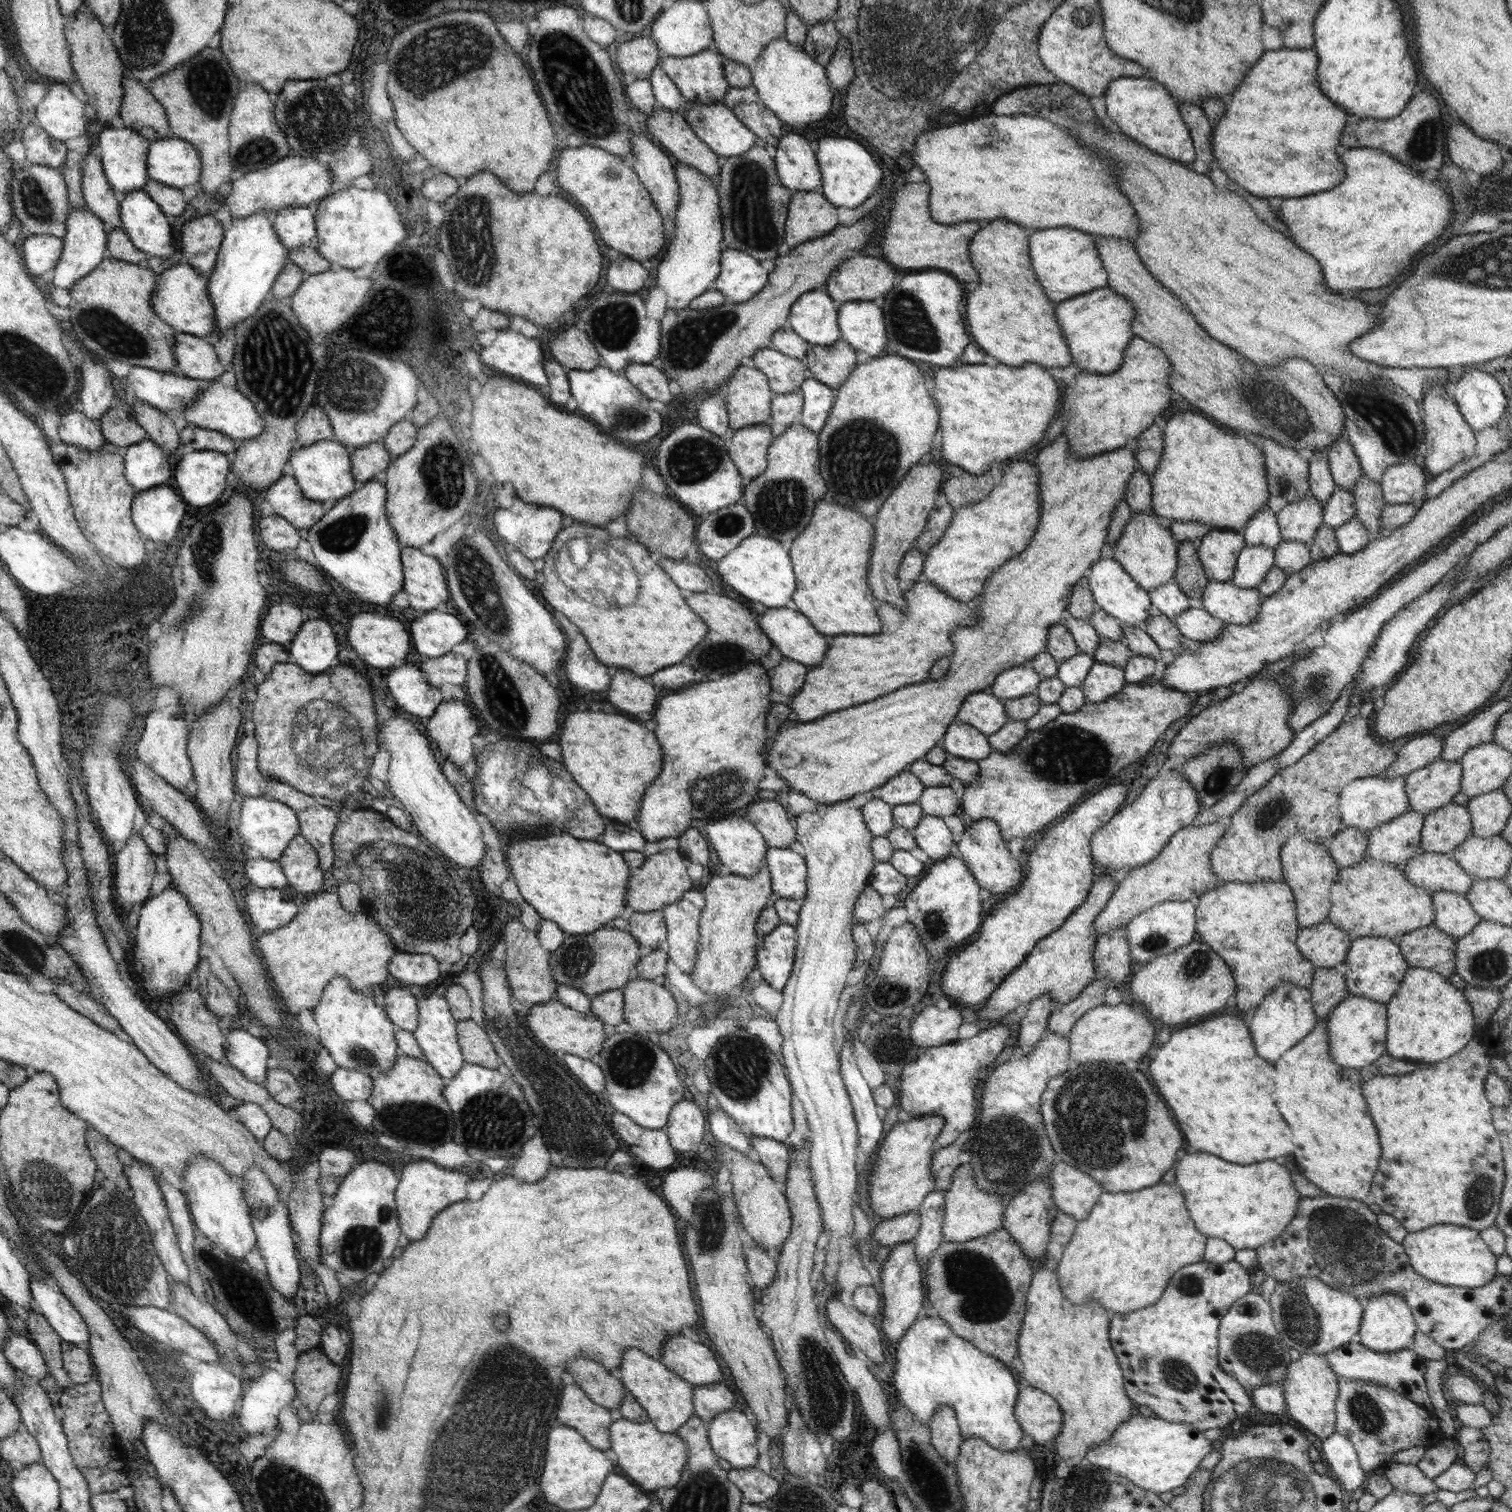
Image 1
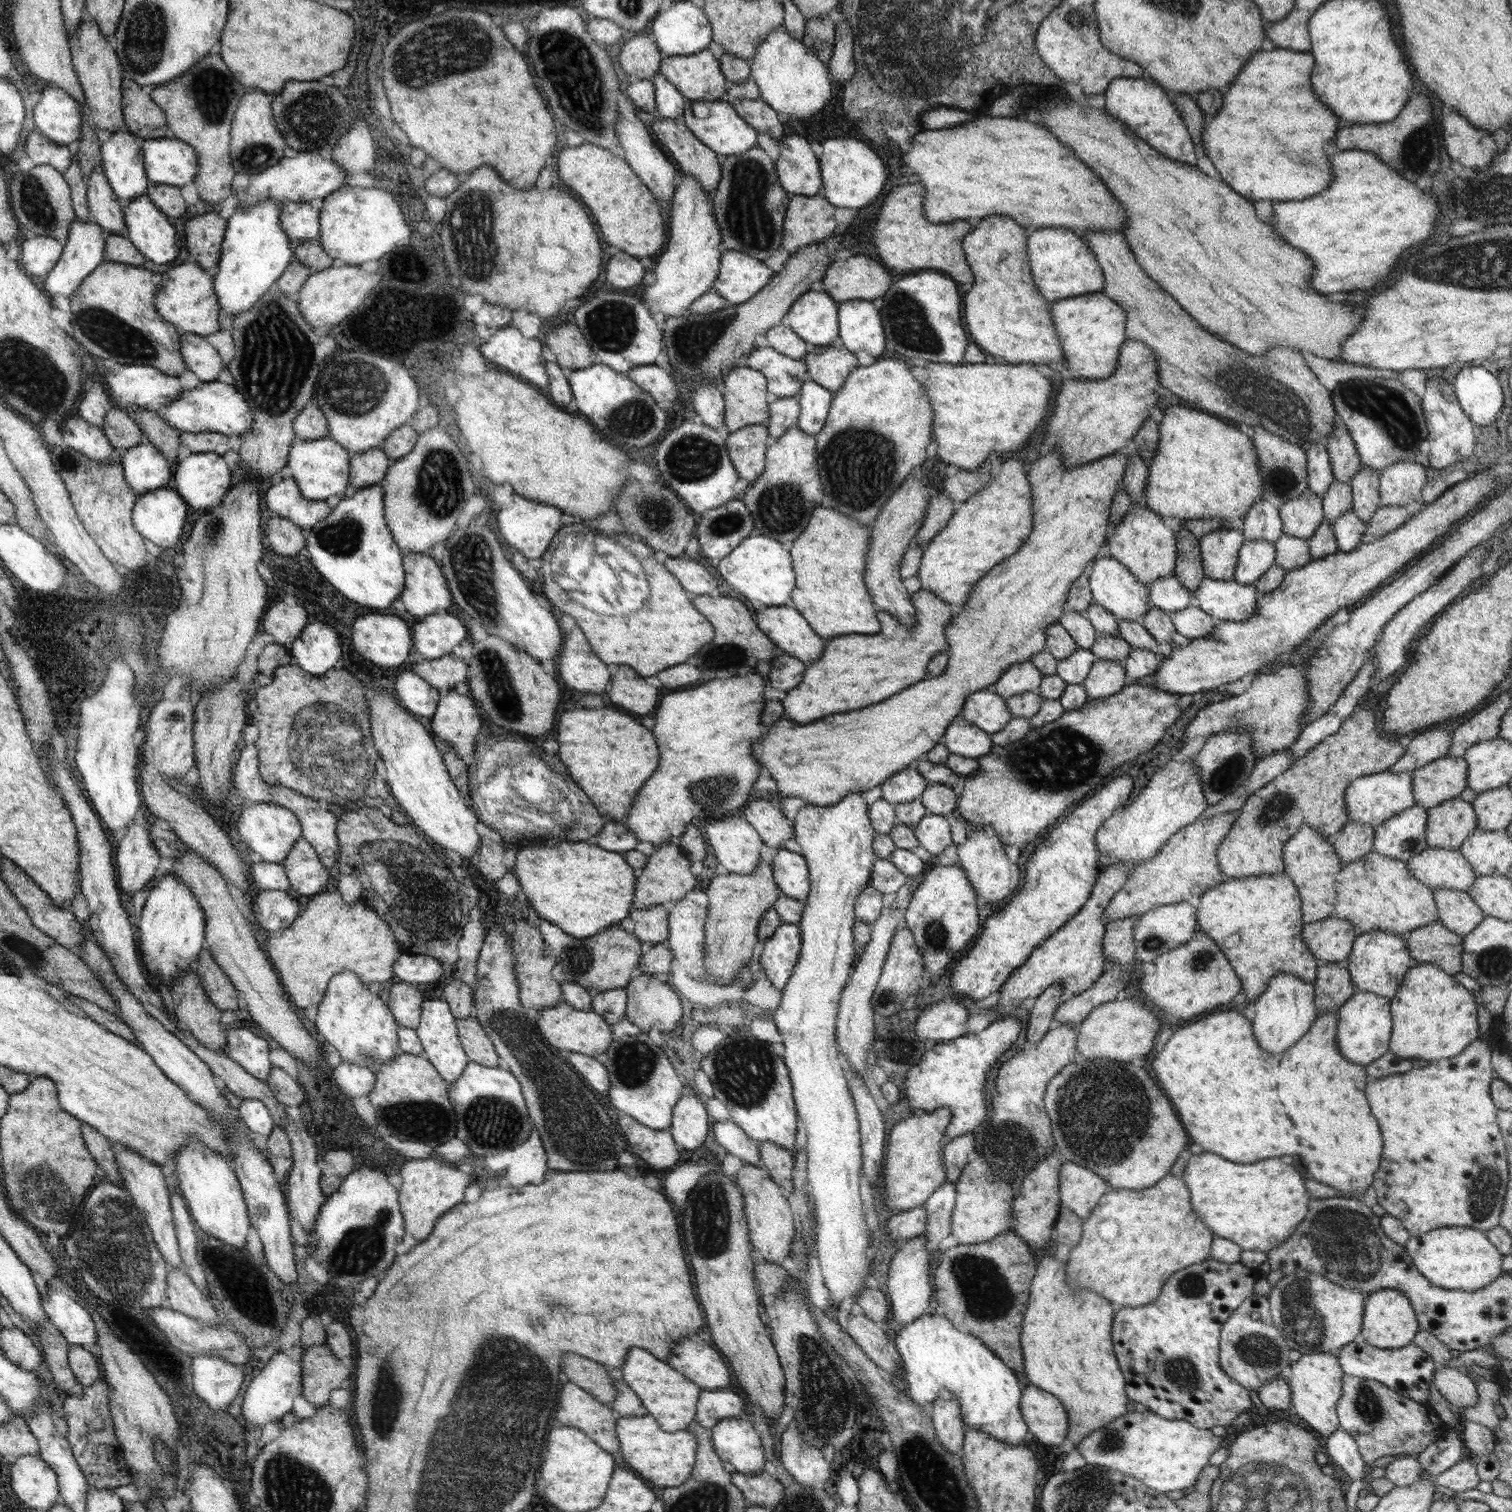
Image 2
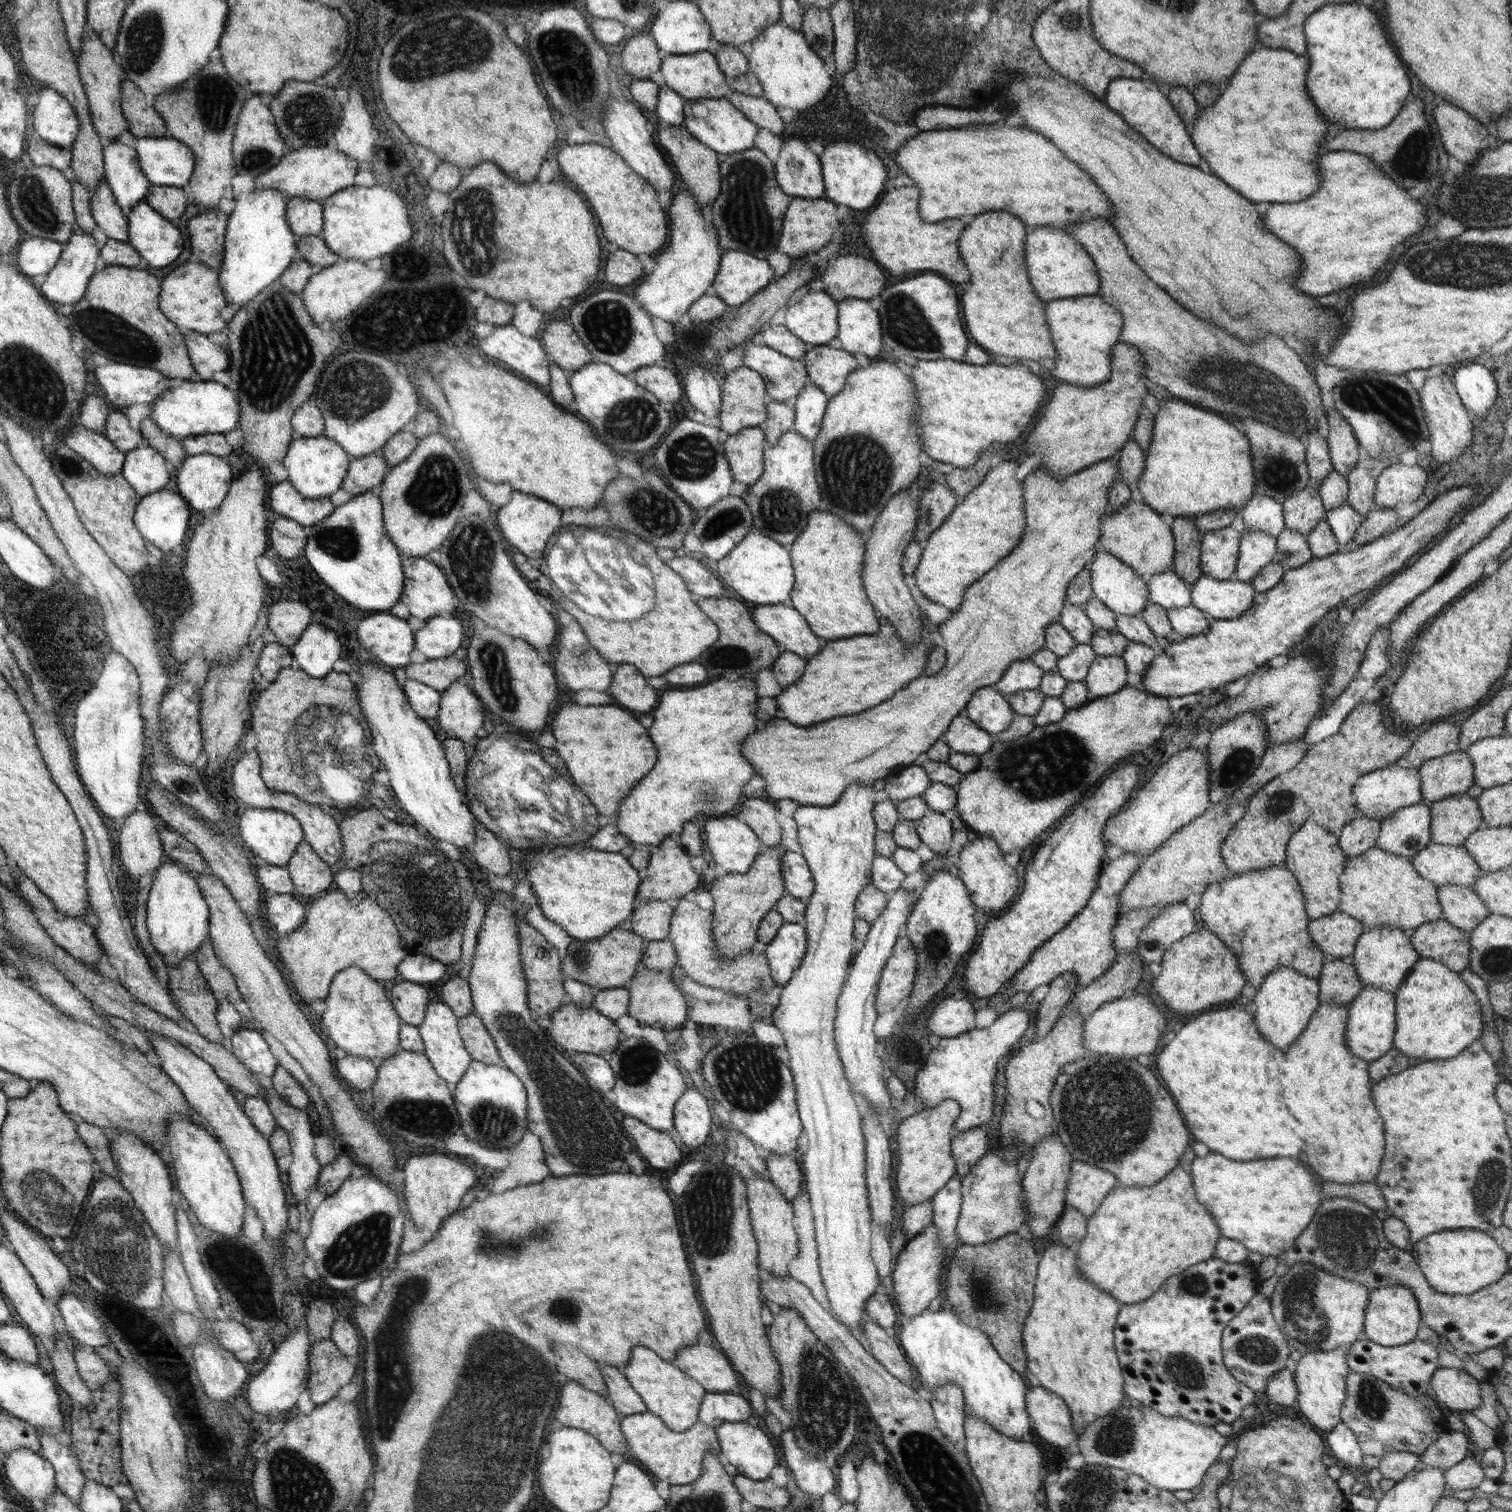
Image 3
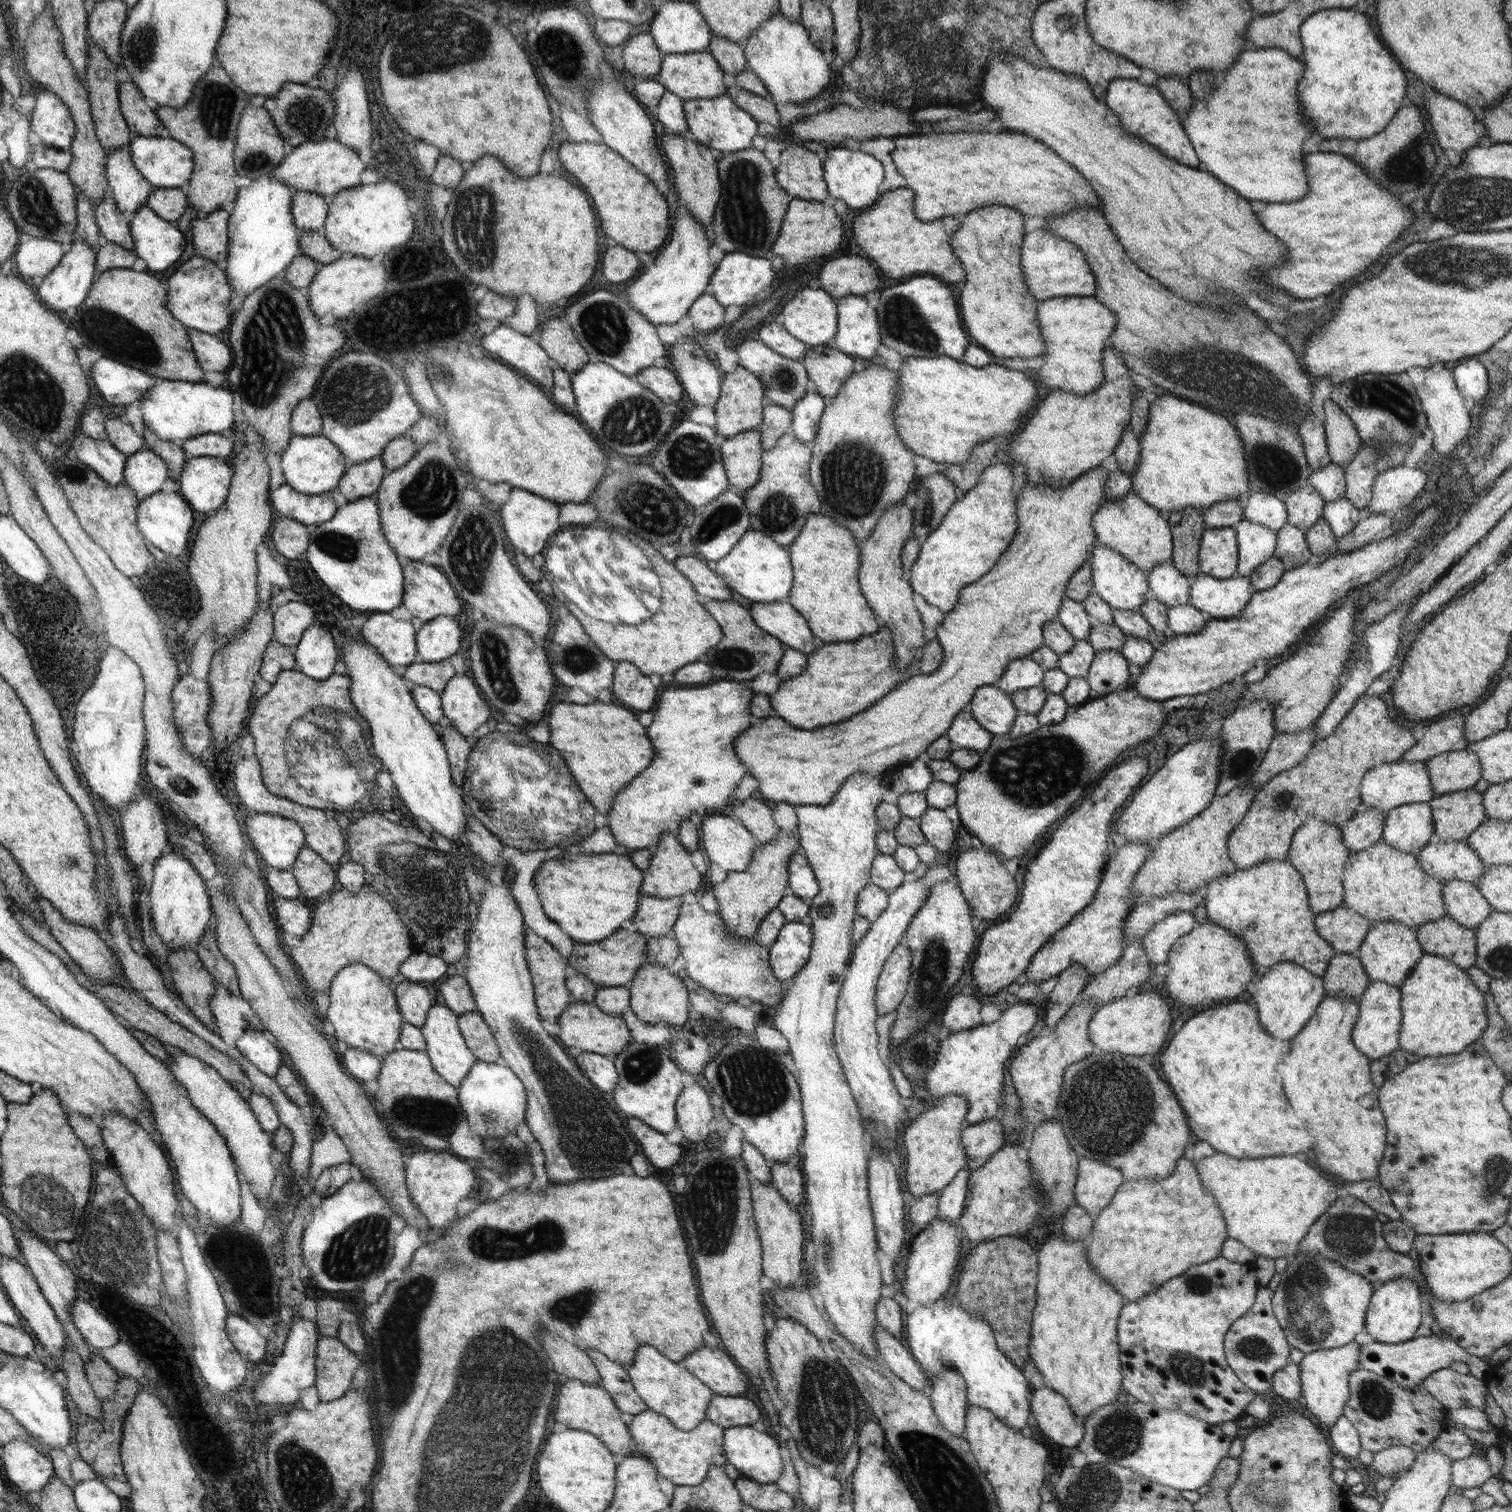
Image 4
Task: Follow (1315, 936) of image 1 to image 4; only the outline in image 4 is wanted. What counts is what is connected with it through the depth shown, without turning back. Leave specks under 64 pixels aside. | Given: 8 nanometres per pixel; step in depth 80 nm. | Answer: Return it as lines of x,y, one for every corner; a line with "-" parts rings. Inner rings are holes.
1345,905
1332,911
1316,915
1314,919
1318,935
1328,942
1328,945
1343,954
1357,954
1370,927
1365,917

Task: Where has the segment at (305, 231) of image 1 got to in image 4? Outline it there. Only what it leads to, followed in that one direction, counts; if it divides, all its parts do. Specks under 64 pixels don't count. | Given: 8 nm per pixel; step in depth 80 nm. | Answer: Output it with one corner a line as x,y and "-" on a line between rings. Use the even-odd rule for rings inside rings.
307,190
294,194
294,215
296,228
299,230
322,231
326,224
328,212
328,198

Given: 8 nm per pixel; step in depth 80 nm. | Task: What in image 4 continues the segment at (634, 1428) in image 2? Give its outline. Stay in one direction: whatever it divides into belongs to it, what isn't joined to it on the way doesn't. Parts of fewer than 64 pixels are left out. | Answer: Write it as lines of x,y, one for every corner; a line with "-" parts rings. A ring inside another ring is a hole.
647,1409
635,1415
634,1420
628,1424
631,1427
632,1439
640,1447
639,1455
649,1458
660,1472
660,1477
671,1480
675,1486
698,1486
706,1480
711,1466
724,1467
727,1455
724,1451
725,1427
718,1426
704,1420
697,1428
682,1431
674,1426
668,1418

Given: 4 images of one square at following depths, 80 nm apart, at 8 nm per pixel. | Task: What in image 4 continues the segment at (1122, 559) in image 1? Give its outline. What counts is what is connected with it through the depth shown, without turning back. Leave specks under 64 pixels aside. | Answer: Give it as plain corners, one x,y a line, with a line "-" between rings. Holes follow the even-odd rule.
1131,492
1122,498
1102,502
1100,511
1092,517
1092,526
1096,533
1096,546
1107,546
1119,552
1144,572
1172,560
1173,536
1165,513
1149,506

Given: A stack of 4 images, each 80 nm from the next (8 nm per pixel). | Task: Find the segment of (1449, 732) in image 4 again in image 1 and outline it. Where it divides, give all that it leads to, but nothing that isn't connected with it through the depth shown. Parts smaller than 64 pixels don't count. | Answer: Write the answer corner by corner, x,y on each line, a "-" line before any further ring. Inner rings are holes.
1424,735
1407,742
1397,753
1396,760
1382,774
1385,778
1405,776
1440,760
1444,736

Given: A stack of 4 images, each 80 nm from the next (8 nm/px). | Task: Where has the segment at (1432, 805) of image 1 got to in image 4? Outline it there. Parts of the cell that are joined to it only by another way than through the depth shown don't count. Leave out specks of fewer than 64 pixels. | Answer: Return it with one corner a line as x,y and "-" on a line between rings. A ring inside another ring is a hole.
1467,748
1436,755
1425,765
1434,796
1470,789
1482,776
1478,757

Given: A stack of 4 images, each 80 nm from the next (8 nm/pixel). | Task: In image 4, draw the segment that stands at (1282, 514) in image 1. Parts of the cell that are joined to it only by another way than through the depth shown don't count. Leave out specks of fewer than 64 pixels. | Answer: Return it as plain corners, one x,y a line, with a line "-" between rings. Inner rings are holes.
1312,486
1289,493
1285,506
1287,523
1306,532
1323,518
1324,500

